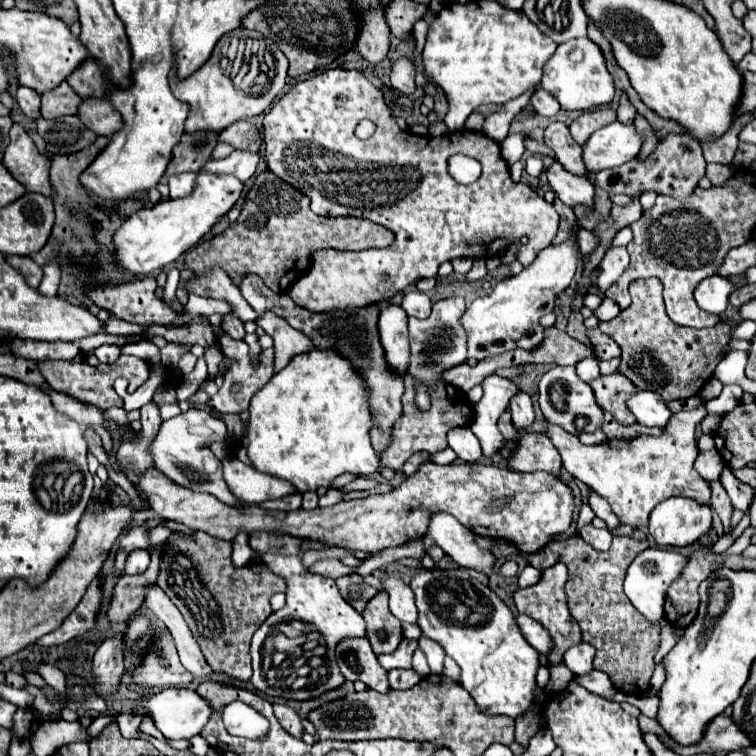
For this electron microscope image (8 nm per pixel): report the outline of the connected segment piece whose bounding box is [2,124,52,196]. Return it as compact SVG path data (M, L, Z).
M12 124L10 128L10 144L6 146L2 164L26 190L40 192L44 196L52 194L52 186L48 180L50 160L38 154L32 138L18 124Z

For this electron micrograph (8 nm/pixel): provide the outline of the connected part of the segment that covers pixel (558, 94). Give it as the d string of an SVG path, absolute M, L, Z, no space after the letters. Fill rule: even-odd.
M576 38L560 44L554 56L544 66L540 86L560 102L562 110L592 110L612 102L616 92L614 78L606 68L604 54L600 46L594 44L590 38Z

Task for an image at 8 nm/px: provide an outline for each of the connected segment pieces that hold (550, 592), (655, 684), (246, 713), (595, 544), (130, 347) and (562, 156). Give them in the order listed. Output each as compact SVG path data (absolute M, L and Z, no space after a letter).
M559 562L554 564L554 566L550 566L550 568L546 568L546 570L542 570L542 576L540 576L540 580L538 580L534 586L520 588L520 590L516 590L516 594L514 594L514 602L516 602L518 612L528 614L528 616L534 618L536 622L540 622L540 624L548 630L548 634L552 636L554 646L552 646L552 652L550 652L550 656L548 656L548 662L550 662L550 664L560 664L564 652L566 652L570 646L582 642L582 630L580 630L578 622L576 622L576 620L570 616L570 612L568 612L565 594L567 578L567 567L564 563Z
M662 660L662 662L658 662L658 664L656 664L656 668L654 668L652 682L650 682L650 686L652 686L650 694L656 694L656 692L662 688L664 680L666 680L666 672L664 672L664 660Z
M238 700L222 708L222 720L227 731L236 736L260 738L268 732L268 720L264 720L264 716L260 716L254 708Z
M588 524L588 526L584 526L584 528L588 528L588 530L582 530L580 536L582 536L594 550L608 550L608 548L610 548L612 534L610 534L606 528L604 528L604 530L598 530L598 528L594 528L592 524Z
M142 340L138 344L124 344L124 346L120 346L120 354L138 356L138 358L146 360L148 364L160 362L160 348L154 346L150 340Z
M552 122L544 132L544 142L548 148L554 150L556 160L560 160L560 164L564 164L564 168L568 168L574 174L586 174L586 168L582 164L580 146L572 138L568 124Z

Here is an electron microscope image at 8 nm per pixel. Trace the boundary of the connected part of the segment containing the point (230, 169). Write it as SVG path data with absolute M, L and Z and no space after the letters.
M232 152L224 160L208 160L202 170L210 174L230 174L236 176L240 182L246 182L254 174L258 160L260 156L252 152Z

